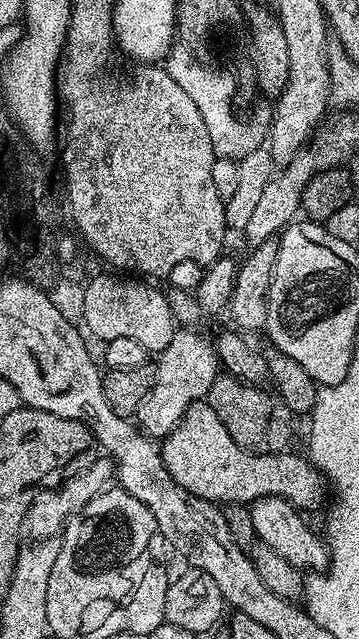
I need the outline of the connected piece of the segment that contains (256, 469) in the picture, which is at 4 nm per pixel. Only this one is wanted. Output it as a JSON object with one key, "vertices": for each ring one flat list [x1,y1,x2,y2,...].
{"vertices":[[209,401,192,403,173,432,161,439,160,449,168,476,197,498,215,504,249,504,258,498,285,498,299,512,327,505,328,483,309,457,301,458,291,452,254,454,246,450,228,436,228,428,212,412]]}

